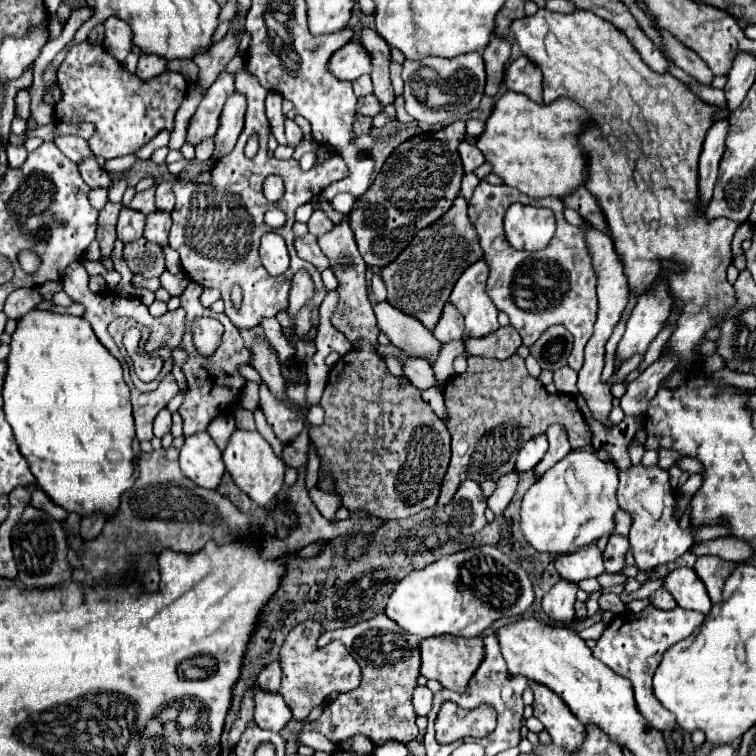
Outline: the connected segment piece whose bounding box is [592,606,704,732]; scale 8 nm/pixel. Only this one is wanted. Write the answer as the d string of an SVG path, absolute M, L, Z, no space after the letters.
M650 606L644 612L634 614L632 610L624 610L612 618L612 622L606 626L604 634L598 638L596 648L592 650L594 656L604 662L608 668L612 668L616 674L628 678L634 688L634 698L638 712L644 716L646 724L658 732L672 732L676 728L676 718L672 712L664 710L660 702L656 700L652 692L652 676L654 670L658 668L662 654L688 634L692 634L704 620L702 612L694 610L684 610L676 606L674 610L658 610Z

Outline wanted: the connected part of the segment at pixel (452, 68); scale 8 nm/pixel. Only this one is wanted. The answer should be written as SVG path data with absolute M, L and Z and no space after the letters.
M468 52L454 58L428 56L422 60L404 60L402 68L406 112L414 120L426 122L430 126L450 124L460 114L474 110L484 94L486 72L480 52Z

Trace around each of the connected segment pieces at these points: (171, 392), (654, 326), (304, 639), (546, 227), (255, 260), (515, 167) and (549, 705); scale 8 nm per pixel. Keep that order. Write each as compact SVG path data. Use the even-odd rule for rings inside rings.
M172 374L164 376L160 386L154 392L140 392L130 382L130 394L132 394L132 408L134 408L134 428L138 440L152 440L152 422L156 414L166 408L166 404L178 394L178 384Z
M656 286L656 294L644 294L644 298L638 298L626 322L626 332L616 348L616 358L620 362L648 350L650 342L658 336L670 314L670 304L672 300L668 298L668 290L664 290L664 286Z
M306 620L298 624L284 640L280 650L280 666L282 666L282 688L286 704L290 706L294 720L304 720L316 706L320 706L332 692L350 692L360 686L362 670L356 660L348 654L342 642L330 642L324 648L318 648L318 638L322 634L322 626L316 620Z
M512 204L504 216L504 230L508 242L518 250L540 250L544 248L554 230L554 214L548 208Z
M246 70L236 72L236 92L244 94L246 102L248 102L244 130L242 130L234 150L214 164L210 184L196 184L196 182L182 182L182 180L176 182L176 186L174 186L176 206L172 210L174 224L170 228L168 244L180 254L180 264L182 264L182 270L186 272L186 276L204 288L220 290L222 300L226 300L226 296L230 296L234 286L242 288L242 294L244 294L242 306L234 308L232 300L228 300L226 310L224 310L236 328L252 328L252 326L260 324L260 318L276 316L280 310L286 310L290 280L300 268L306 268L312 274L312 280L316 284L316 298L310 302L308 308L304 308L304 310L300 310L300 314L296 314L296 334L304 342L314 342L310 316L312 316L312 310L322 304L322 300L326 296L326 288L322 284L321 273L312 264L298 258L298 254L292 246L292 242L294 242L294 232L292 232L294 210L298 206L318 198L318 194L330 182L344 178L348 168L338 154L334 154L328 162L324 162L324 166L310 168L308 172L300 170L296 160L280 162L280 160L268 158L266 154L268 154L270 126L268 126L268 118L264 112L264 100L266 100L268 92L260 86L256 76L248 74ZM254 132L260 138L260 150L252 160L248 160L244 156L244 146L246 146L248 136ZM270 174L278 174L286 182L286 192L278 202L268 202L262 194L262 182ZM272 208L278 208L286 214L286 224L282 228L274 230L274 228L266 226L264 214ZM268 230L274 230L276 234L280 234L286 240L286 246L288 246L288 252L292 258L288 272L284 272L280 276L270 276L266 272L266 268L262 266L260 256L258 256L260 236Z
M524 56L506 68L504 86L512 92L506 92L496 100L484 122L484 132L476 138L476 146L492 166L492 172L500 176L506 186L512 186L530 198L562 198L584 184L586 160L576 142L576 134L588 120L586 110L564 96L550 104L536 104L542 102L542 74Z
M530 682L530 688L534 692L534 716L550 732L552 742L570 752L576 750L578 744L584 740L584 724L548 686L542 686L540 682Z

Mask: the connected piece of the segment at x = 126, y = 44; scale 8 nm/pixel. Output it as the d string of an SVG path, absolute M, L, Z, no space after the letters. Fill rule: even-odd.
M110 16L104 22L104 48L116 60L124 60L132 52L132 48L134 48L132 38L134 36L132 36L132 28L128 22L124 22L116 16Z

